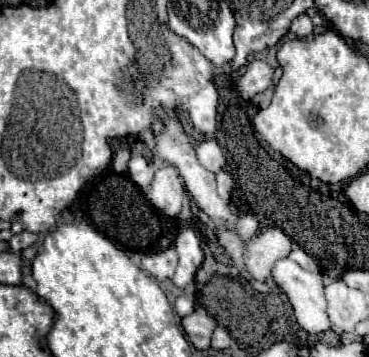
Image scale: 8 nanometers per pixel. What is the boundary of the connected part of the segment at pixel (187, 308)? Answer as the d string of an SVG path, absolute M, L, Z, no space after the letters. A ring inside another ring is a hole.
M178 297L175 301L174 304L174 309L177 312L177 314L183 318L183 316L187 316L191 314L194 310L194 301L183 298L183 297Z

